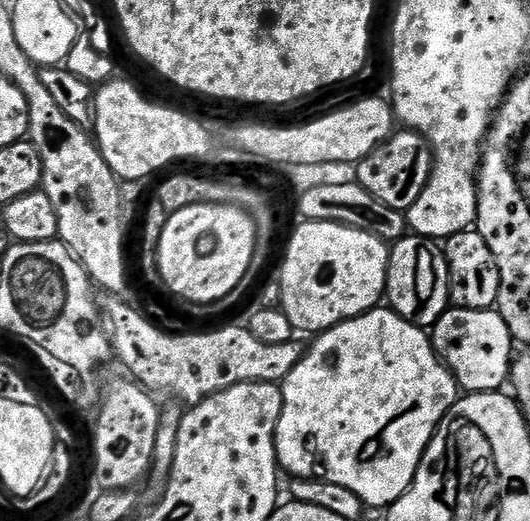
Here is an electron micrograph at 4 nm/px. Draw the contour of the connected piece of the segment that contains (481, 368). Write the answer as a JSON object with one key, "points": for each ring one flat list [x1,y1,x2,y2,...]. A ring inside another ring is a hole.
{"points":[[448,307,434,324,430,337,435,353,455,375,464,393,498,392,508,383,513,363,513,341,509,326,505,326,505,318,501,318,498,310]]}

